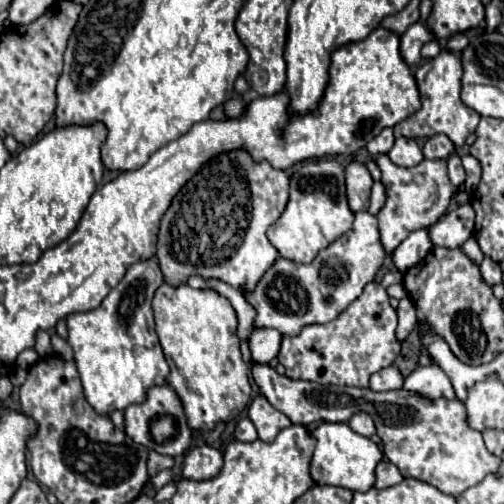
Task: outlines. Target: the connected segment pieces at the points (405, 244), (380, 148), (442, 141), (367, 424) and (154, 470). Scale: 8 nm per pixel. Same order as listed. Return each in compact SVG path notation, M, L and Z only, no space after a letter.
M419 228L415 232L411 232L399 246L397 250L391 254L393 264L405 272L407 268L413 268L415 264L419 264L419 260L423 260L423 256L427 256L427 252L431 252L433 244L429 238L429 228Z
M383 128L369 144L367 144L367 150L371 154L387 154L393 146L395 138L393 138L393 130L391 128Z
M435 134L423 146L423 154L429 160L447 160L453 152L455 152L455 146L445 134Z
M365 412L355 414L355 416L349 420L349 426L351 426L351 428L357 432L357 434L367 436L367 438L371 438L371 436L375 434L373 420L371 420L371 416L369 416L369 414L365 414Z
M149 452L149 460L147 460L147 472L151 476L157 476L161 470L169 468L173 464L173 458L171 456L163 456L163 454L157 454L157 452Z

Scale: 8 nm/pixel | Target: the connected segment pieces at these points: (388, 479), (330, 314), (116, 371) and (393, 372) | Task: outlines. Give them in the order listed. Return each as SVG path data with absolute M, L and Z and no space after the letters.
M383 460L379 462L379 468L375 468L375 488L381 490L381 488L389 488L389 486L395 486L403 480L401 472L397 470L395 464Z
M359 212L355 214L351 232L321 250L311 266L277 258L259 284L251 292L241 290L241 294L257 312L253 320L255 328L275 328L283 336L297 336L303 326L325 324L339 316L339 312L361 296L365 284L375 278L383 260L385 252L379 240L377 218L369 212Z
M155 260L137 262L97 308L67 318L67 342L75 352L83 396L101 416L109 416L113 410L123 412L131 404L141 404L147 398L147 388L163 386L169 376L151 310L153 294L161 284L163 274Z
M389 366L389 368L381 368L379 372L375 372L375 376L371 376L369 380L369 388L375 392L385 392L385 390L397 390L403 386L403 376L399 374L397 368Z

